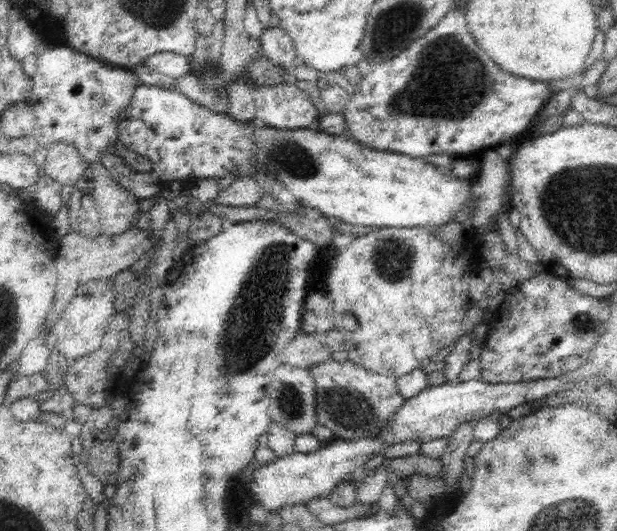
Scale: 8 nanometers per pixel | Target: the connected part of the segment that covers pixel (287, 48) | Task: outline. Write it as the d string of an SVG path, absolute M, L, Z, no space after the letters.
M270 24L260 36L260 41L263 56L272 60L273 64L282 66L287 71L292 71L296 58L294 42L282 28Z

